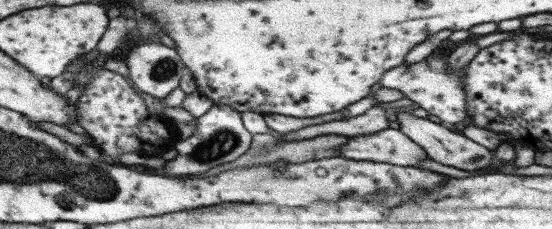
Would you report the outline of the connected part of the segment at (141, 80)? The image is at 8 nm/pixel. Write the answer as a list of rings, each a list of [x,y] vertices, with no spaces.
[[[143,44],[124,54],[131,82],[141,93],[164,99],[179,87],[181,76],[189,69],[175,48],[164,44]]]

